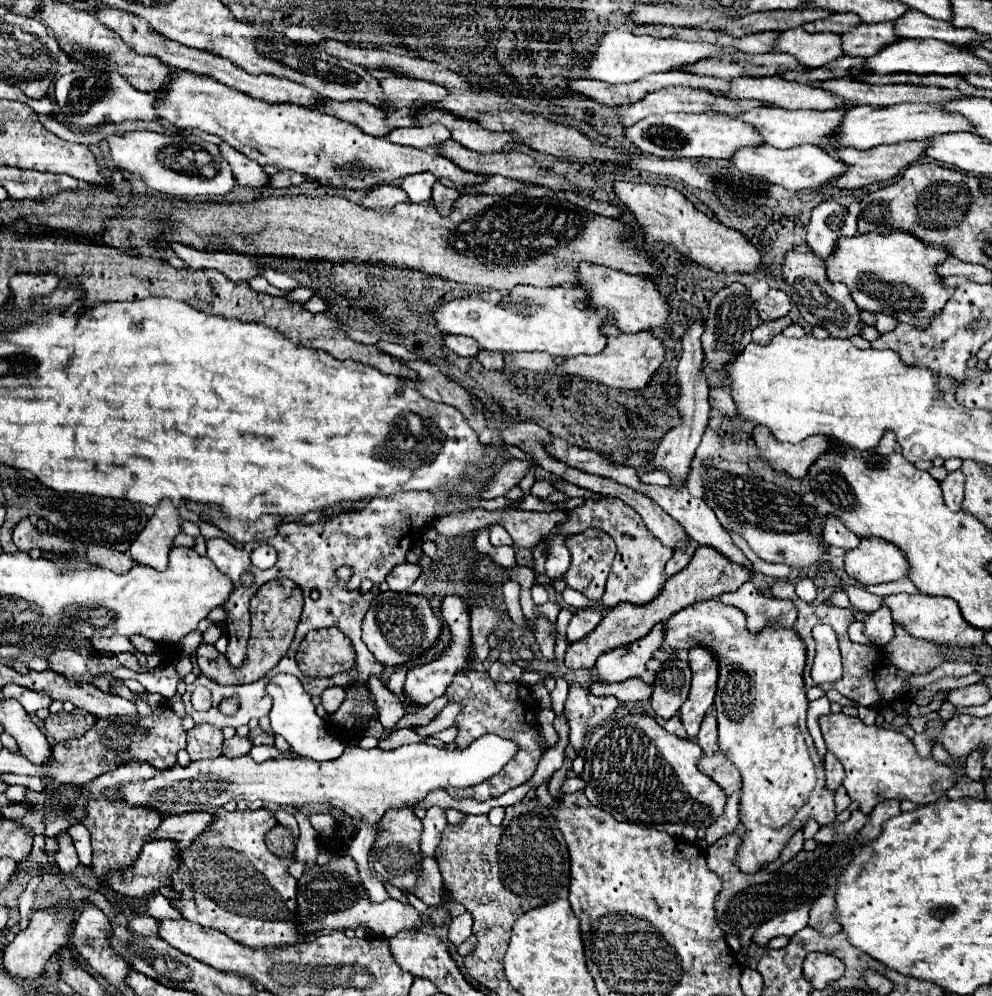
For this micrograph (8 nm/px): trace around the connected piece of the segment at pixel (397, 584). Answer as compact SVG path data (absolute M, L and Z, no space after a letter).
M403 563L403 565L397 565L387 575L387 585L393 591L407 591L417 581L419 575L421 575L421 565L419 563Z

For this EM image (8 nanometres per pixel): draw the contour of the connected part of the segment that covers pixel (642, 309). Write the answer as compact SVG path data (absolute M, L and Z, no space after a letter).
M581 263L579 281L581 281L579 287L589 293L587 303L591 303L591 307L607 307L609 323L617 325L619 329L625 329L625 333L637 333L637 331L647 331L647 329L659 327L669 317L667 299L661 295L661 291L649 277L629 275L629 273L621 273L615 269L597 267L591 263Z

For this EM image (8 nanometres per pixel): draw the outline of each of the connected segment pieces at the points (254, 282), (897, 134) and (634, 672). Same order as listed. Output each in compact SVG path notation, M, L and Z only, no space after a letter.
M255 277L255 279L251 279L249 283L251 283L251 287L253 287L255 291L265 291L265 293L269 293L269 295L281 295L281 297L285 297L285 295L289 293L289 291L277 289L277 287L271 285L265 277Z
M899 103L895 107L875 107L875 105L857 105L845 113L843 125L835 135L839 147L855 147L855 149L871 149L877 145L891 145L903 141L921 141L933 139L945 133L973 133L975 127L959 113L951 113L941 105L931 103Z
M663 623L653 627L647 637L629 645L629 653L625 647L613 649L601 655L595 663L595 669L605 683L619 683L631 677L639 677L645 671L645 663L653 657L655 649L663 647Z

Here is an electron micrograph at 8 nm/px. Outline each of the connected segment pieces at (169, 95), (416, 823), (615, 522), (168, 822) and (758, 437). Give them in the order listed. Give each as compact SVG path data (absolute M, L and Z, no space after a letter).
M175 69L175 73L179 73L179 77L175 77L175 85L159 91L157 109L161 119L179 129L197 127L205 133L215 133L237 151L245 153L253 161L259 161L263 167L273 165L279 171L293 169L313 177L325 187L331 185L363 191L423 171L433 173L437 179L445 177L463 187L475 187L487 181L487 175L469 173L437 151L395 145L389 139L367 135L357 129L357 125L327 115L315 107L287 103L271 105L229 89L223 83L215 83L211 77L199 77L179 69Z
M403 807L403 809L389 809L381 817L381 829L375 837L373 849L371 849L371 861L375 871L379 873L379 879L391 881L399 889L411 889L419 877L419 861L423 855L419 853L419 837L421 837L423 825L421 821L413 815L413 809Z
M605 497L599 501L585 499L583 505L571 509L567 513L567 521L559 523L549 533L549 537L547 537L549 555L545 561L545 573L549 573L555 579L559 579L559 575L565 575L565 571L569 569L569 549L565 547L565 539L575 533L583 533L585 525L589 525L591 529L601 529L609 537L613 537L613 541L617 545L617 555L611 565L611 573L607 577L607 589L605 589L605 595L601 597L601 601L595 603L569 587L563 591L563 601L571 609L585 609L585 607L593 609L597 605L611 609L623 601L635 603L635 605L643 605L647 601L653 601L659 595L659 589L663 589L663 585L665 585L663 569L665 569L665 563L673 557L673 551L669 547L665 547L655 535L651 535L651 531L645 527L643 519L639 517L639 513L635 509L631 509L629 505L623 505L623 501L613 499L613 497Z
M195 811L195 813L181 813L181 815L169 815L161 821L159 829L151 833L153 839L169 839L175 843L177 851L183 851L191 845L191 841L203 833L203 829L213 821L213 815L207 811Z
M757 425L753 431L753 439L757 443L759 455L773 469L789 473L795 479L807 475L809 467L823 455L835 449L833 441L827 437L809 437L797 445L781 443L773 437L773 433L765 425Z

